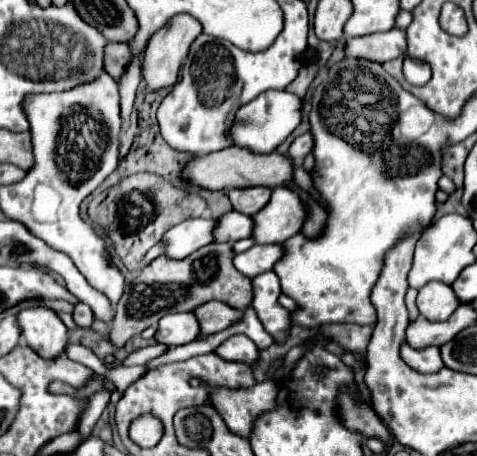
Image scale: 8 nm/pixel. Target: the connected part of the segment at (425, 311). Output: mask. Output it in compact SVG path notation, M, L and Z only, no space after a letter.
M431 281L419 289L417 307L419 313L429 321L445 321L459 307L459 299L449 285Z

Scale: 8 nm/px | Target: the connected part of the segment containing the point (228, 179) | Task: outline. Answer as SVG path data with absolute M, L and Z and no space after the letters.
M227 147L223 151L191 157L191 161L187 161L187 165L183 167L183 173L179 177L195 187L211 189L211 191L257 187L257 185L277 187L291 179L291 163L287 161L287 157L283 157L275 151L267 153L267 155L253 155L251 151L241 149L241 147Z

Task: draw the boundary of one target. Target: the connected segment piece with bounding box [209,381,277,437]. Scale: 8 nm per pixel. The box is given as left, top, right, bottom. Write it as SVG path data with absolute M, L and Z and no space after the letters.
M273 381L255 383L247 389L227 389L227 387L211 387L209 399L213 407L219 411L227 427L241 435L249 437L253 419L275 407L277 385Z

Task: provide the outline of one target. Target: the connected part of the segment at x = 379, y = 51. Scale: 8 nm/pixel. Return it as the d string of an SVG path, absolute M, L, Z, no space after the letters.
M391 29L385 33L373 33L373 35L357 37L357 39L347 39L345 57L385 63L385 61L391 61L403 55L405 47L407 47L405 31Z

